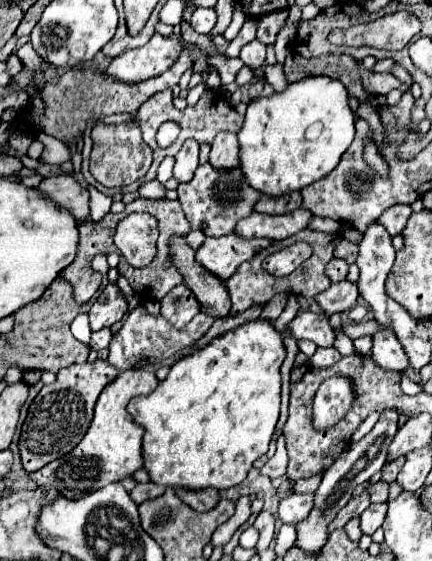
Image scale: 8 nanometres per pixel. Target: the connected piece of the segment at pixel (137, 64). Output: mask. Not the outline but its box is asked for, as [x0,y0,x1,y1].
[107,34,183,82]

